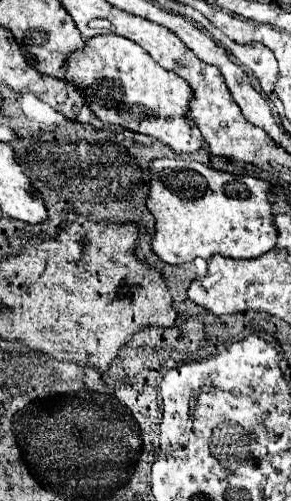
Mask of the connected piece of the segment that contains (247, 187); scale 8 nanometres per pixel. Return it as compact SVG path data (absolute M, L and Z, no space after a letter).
M157 158L149 162L149 194L147 208L155 218L155 236L151 242L151 250L167 264L183 264L191 262L197 256L209 260L215 254L225 258L257 258L275 246L275 226L271 214L271 202L267 194L271 192L271 184L253 176L239 176L209 168L205 164L181 158Z

